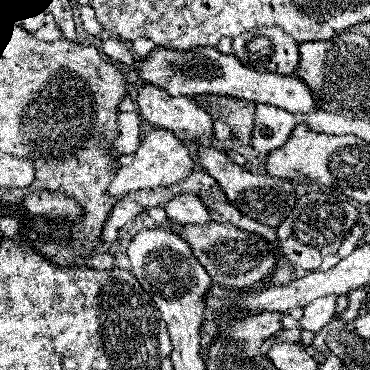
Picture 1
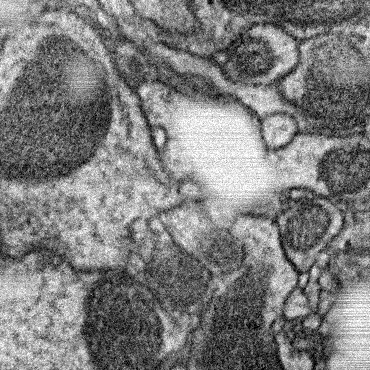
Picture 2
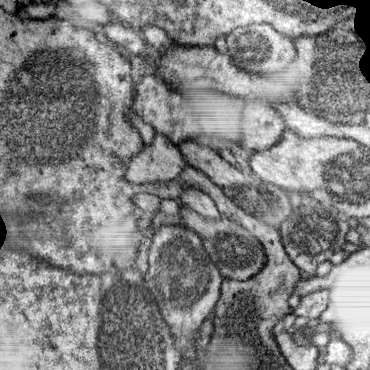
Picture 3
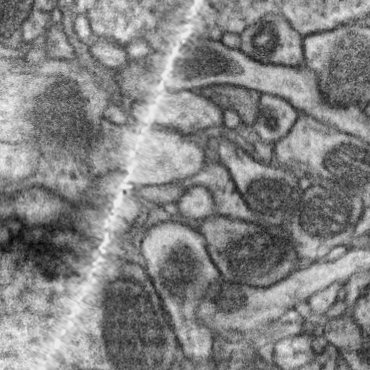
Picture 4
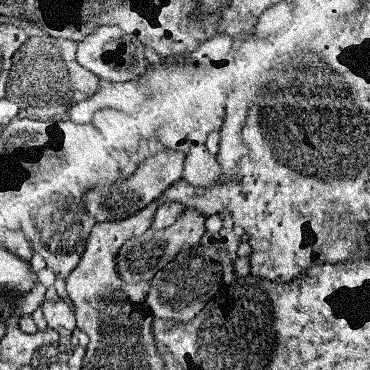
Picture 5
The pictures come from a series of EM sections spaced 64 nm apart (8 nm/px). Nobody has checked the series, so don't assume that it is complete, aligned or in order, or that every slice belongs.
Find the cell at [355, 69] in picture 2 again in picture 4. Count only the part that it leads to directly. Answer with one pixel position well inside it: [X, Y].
[349, 60]

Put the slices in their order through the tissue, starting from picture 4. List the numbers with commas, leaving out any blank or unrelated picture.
4, 1, 3, 5, 2

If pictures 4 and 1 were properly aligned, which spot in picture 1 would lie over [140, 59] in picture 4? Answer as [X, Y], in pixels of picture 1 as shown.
[142, 52]

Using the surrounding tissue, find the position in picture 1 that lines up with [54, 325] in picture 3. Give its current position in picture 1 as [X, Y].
[53, 319]

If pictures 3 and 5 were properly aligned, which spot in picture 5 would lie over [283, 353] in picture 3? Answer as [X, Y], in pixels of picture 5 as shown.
[80, 369]

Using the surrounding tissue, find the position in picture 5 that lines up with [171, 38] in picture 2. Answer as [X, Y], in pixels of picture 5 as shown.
[201, 35]

